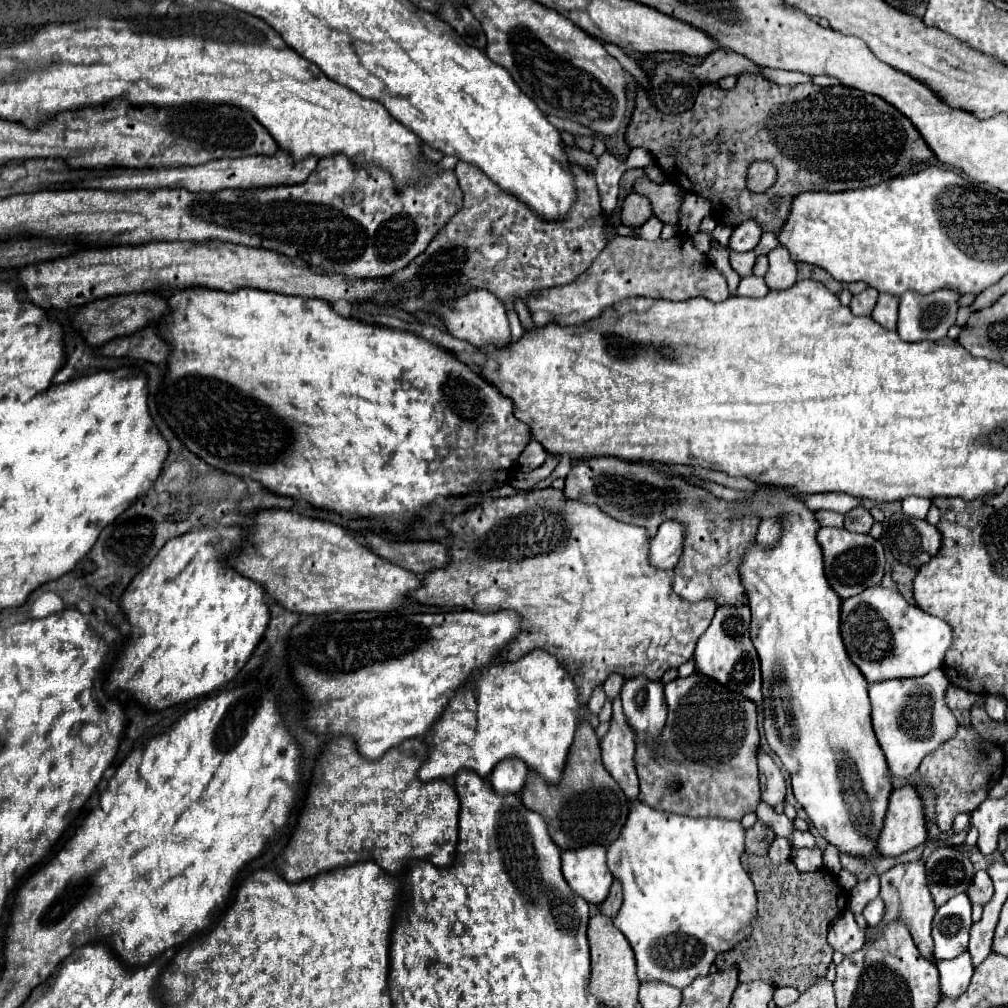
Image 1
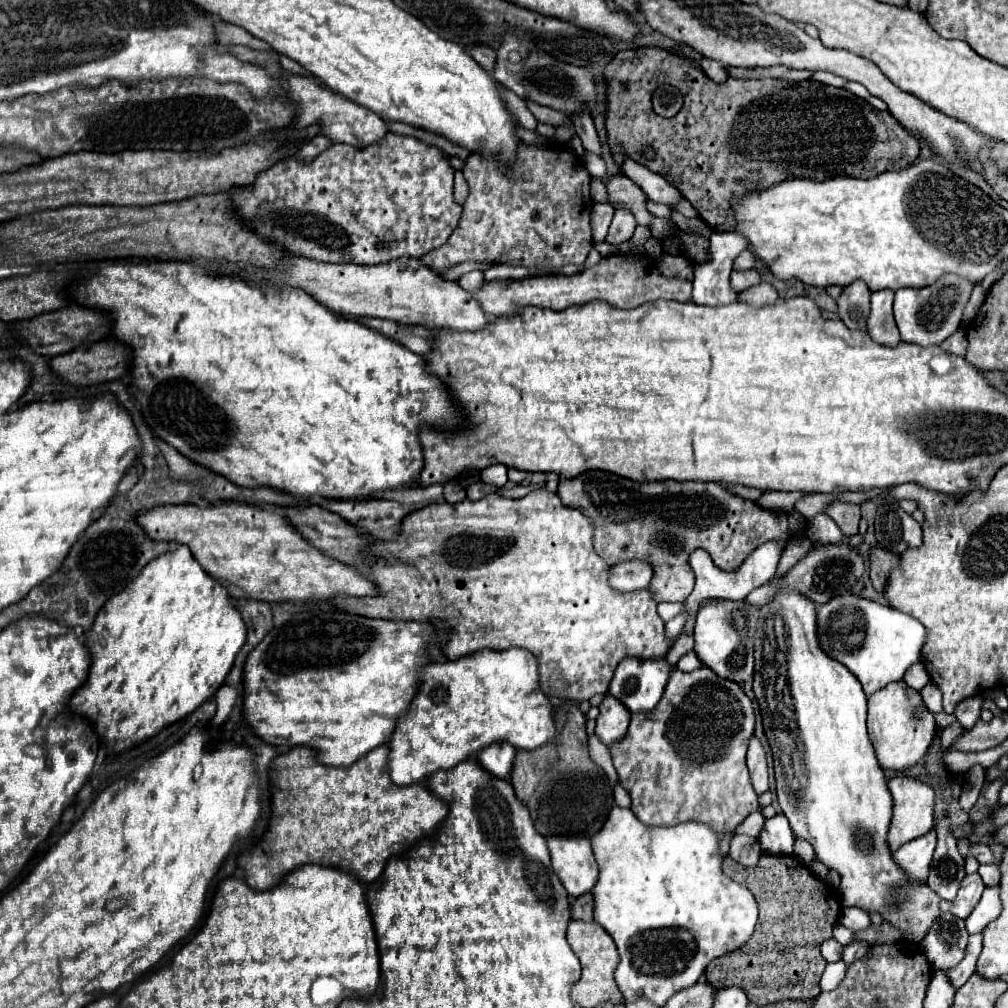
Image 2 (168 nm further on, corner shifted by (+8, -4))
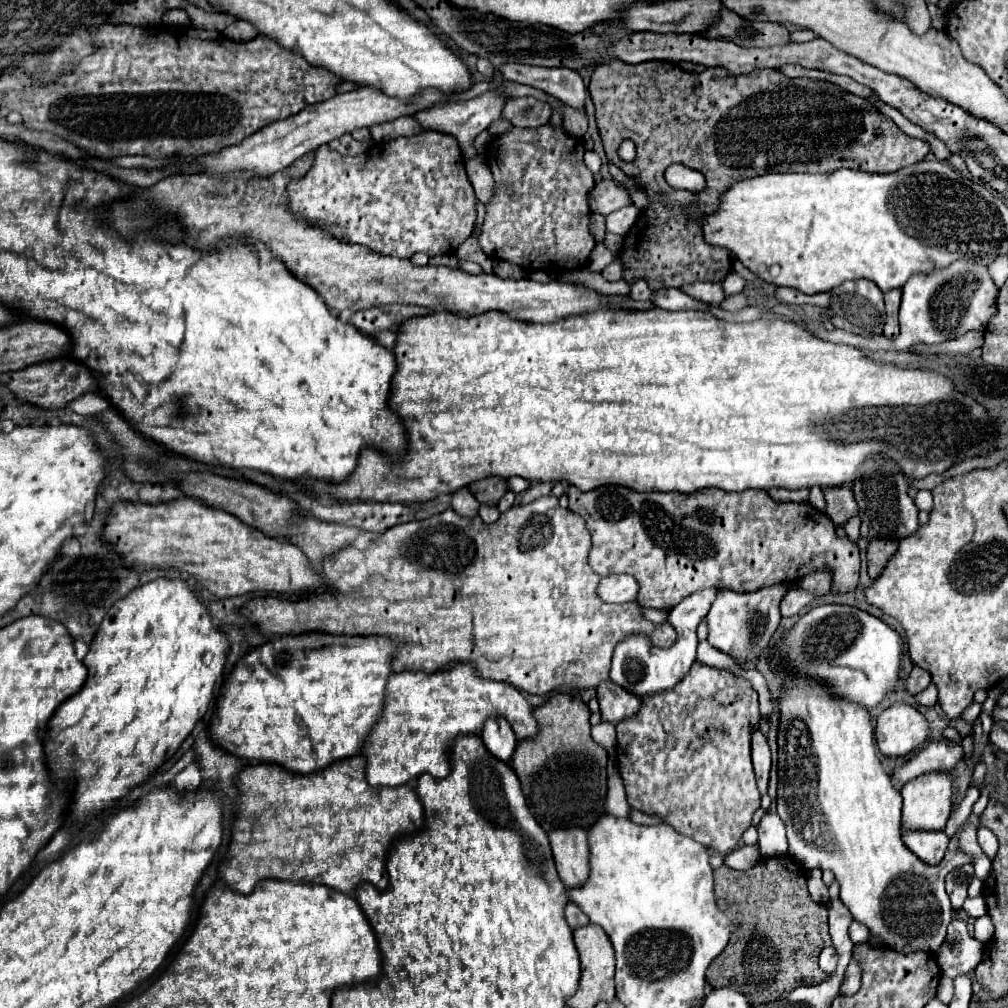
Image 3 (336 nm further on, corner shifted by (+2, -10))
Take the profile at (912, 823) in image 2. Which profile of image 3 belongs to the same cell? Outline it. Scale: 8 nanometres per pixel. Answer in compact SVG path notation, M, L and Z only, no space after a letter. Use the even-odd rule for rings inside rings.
M944 772L922 774L902 786L902 830L944 830L952 812L952 782Z

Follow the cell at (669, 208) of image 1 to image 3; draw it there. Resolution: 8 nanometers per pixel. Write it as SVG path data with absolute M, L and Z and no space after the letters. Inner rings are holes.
M602 180L600 184L596 184L590 190L588 202L590 202L592 212L598 212L602 216L608 216L614 210L620 210L624 206L630 206L632 204L632 196L618 182L614 182L614 180Z

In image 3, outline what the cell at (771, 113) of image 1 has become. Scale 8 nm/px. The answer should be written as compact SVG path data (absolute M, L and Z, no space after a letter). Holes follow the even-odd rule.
M612 60L594 70L588 90L596 106L596 120L608 160L628 176L634 176L650 196L650 208L640 214L638 224L624 238L622 260L628 282L634 280L634 276L642 276L652 288L680 288L696 280L722 282L732 268L728 250L708 244L702 236L700 224L696 224L696 220L682 210L682 204L698 202L704 214L714 214L720 206L720 196L732 184L746 178L768 172L832 174L840 168L888 174L924 160L930 152L930 146L924 140L906 136L890 118L870 104L870 100L862 100L860 96L854 96L830 82L786 78L776 70L754 70L742 76L728 76L724 68L706 68L704 72L696 74L680 70L678 64L664 60L642 62L638 66ZM626 138L636 144L636 158L630 164L622 162L616 154L620 142ZM672 164L682 164L702 172L706 178L706 188L700 194L694 194L690 190L676 190L668 186L664 180L664 170Z

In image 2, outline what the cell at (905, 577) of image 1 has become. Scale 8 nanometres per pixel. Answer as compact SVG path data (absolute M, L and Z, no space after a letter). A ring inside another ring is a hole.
M882 548L870 550L870 580L878 592L884 592L888 574L890 574L892 566L896 566L896 562L898 562L898 556L888 550L882 550Z

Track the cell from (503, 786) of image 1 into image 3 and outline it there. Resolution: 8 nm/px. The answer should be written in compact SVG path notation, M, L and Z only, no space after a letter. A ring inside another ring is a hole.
M490 718L486 722L486 728L482 728L482 732L480 732L480 738L492 756L510 764L518 740L516 740L510 724L504 718Z

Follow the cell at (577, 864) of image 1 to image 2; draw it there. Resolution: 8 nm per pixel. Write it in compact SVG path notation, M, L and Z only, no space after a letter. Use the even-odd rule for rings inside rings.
M550 836L548 850L552 856L552 868L570 896L576 898L592 890L598 878L598 864L594 860L588 838Z

